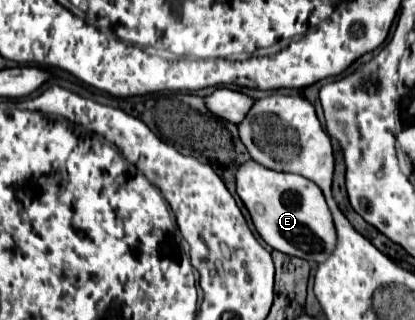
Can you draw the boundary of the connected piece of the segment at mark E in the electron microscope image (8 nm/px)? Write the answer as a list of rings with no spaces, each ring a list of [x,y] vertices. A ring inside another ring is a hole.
[[[249,159],[237,165],[237,195],[245,203],[257,233],[273,249],[311,263],[325,261],[335,245],[333,219],[321,189],[309,179],[295,173],[281,173]]]

